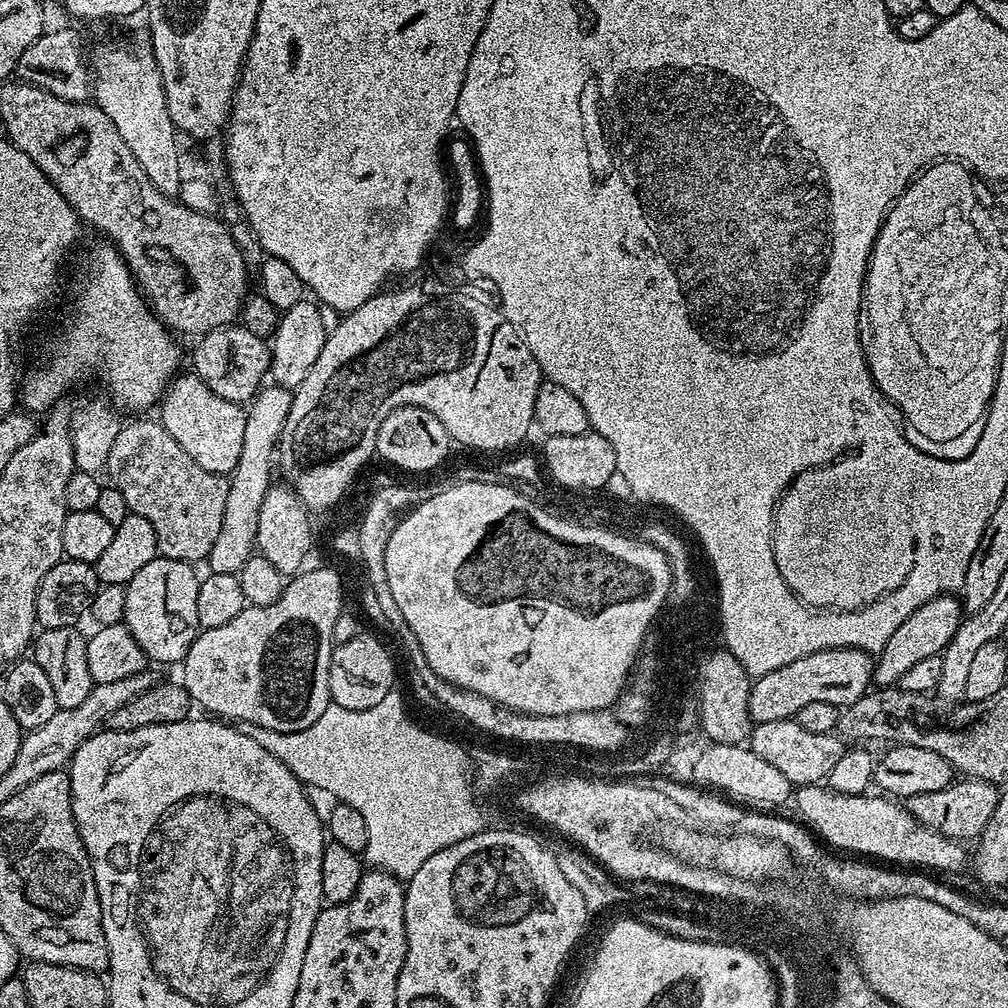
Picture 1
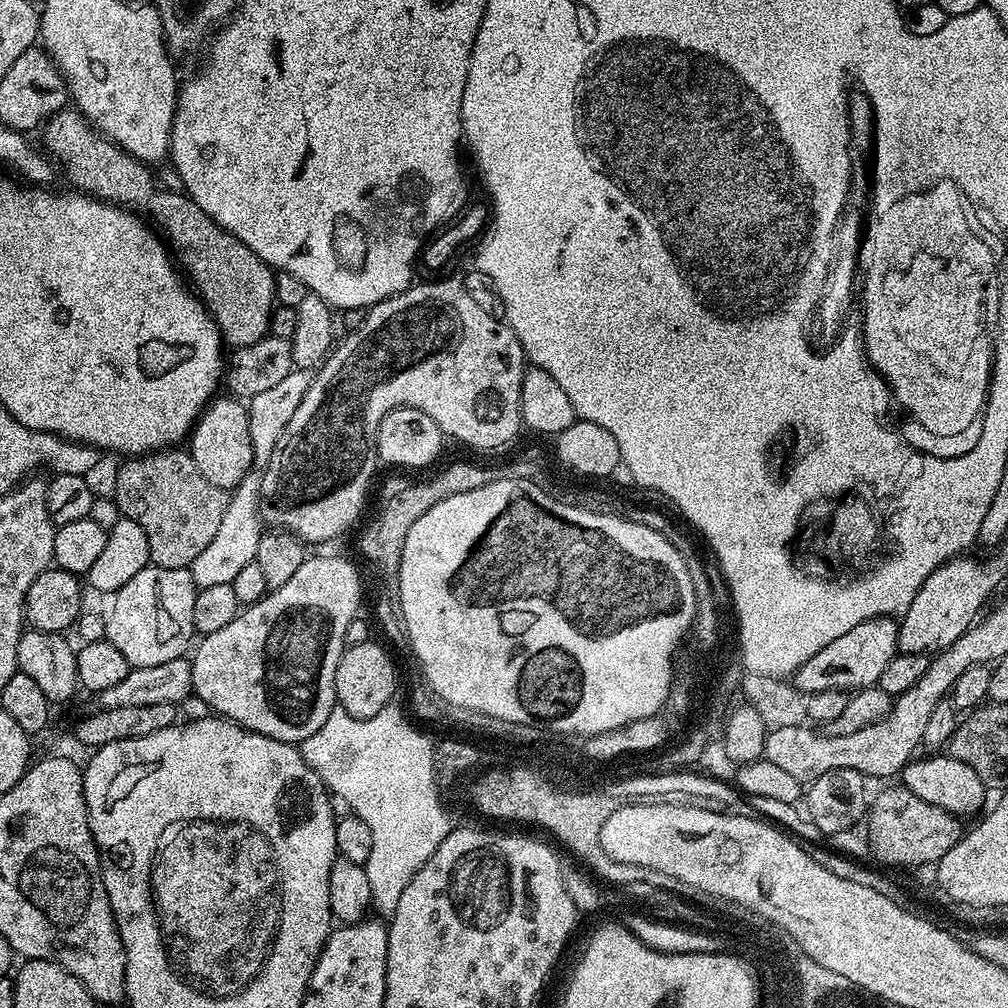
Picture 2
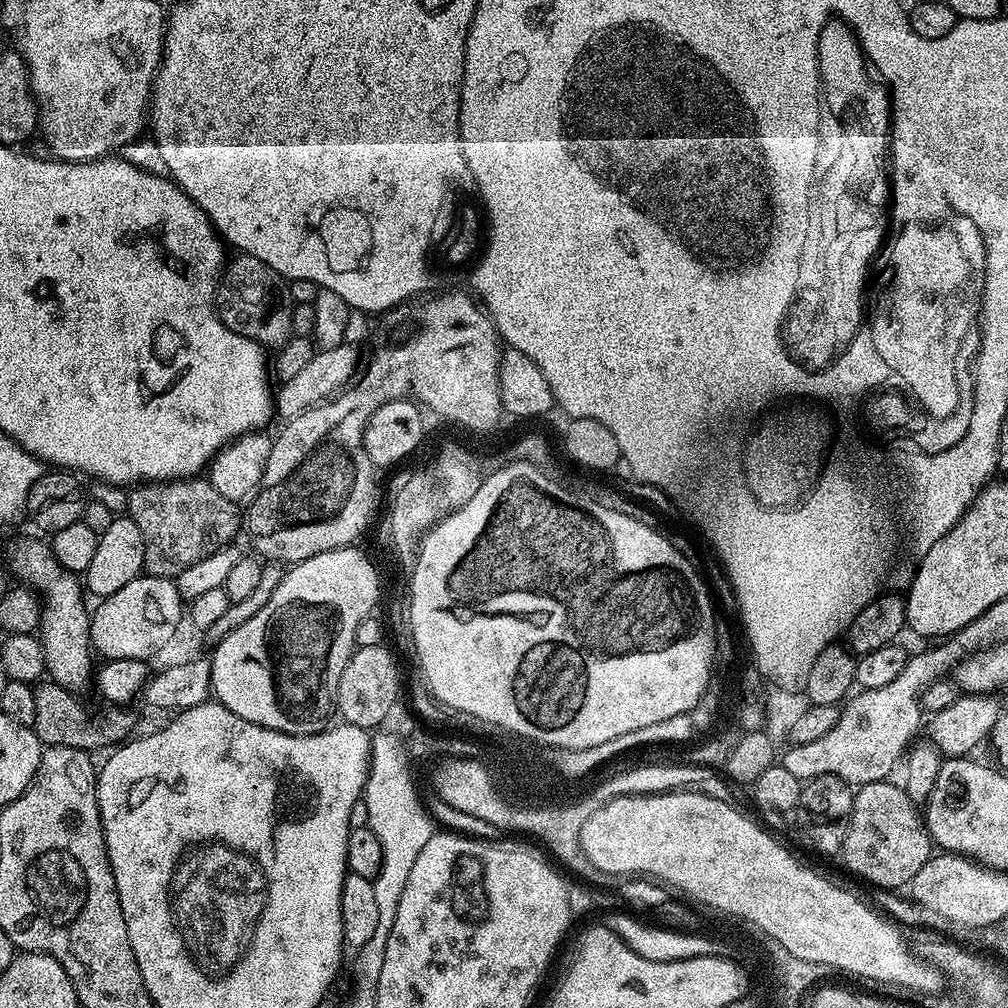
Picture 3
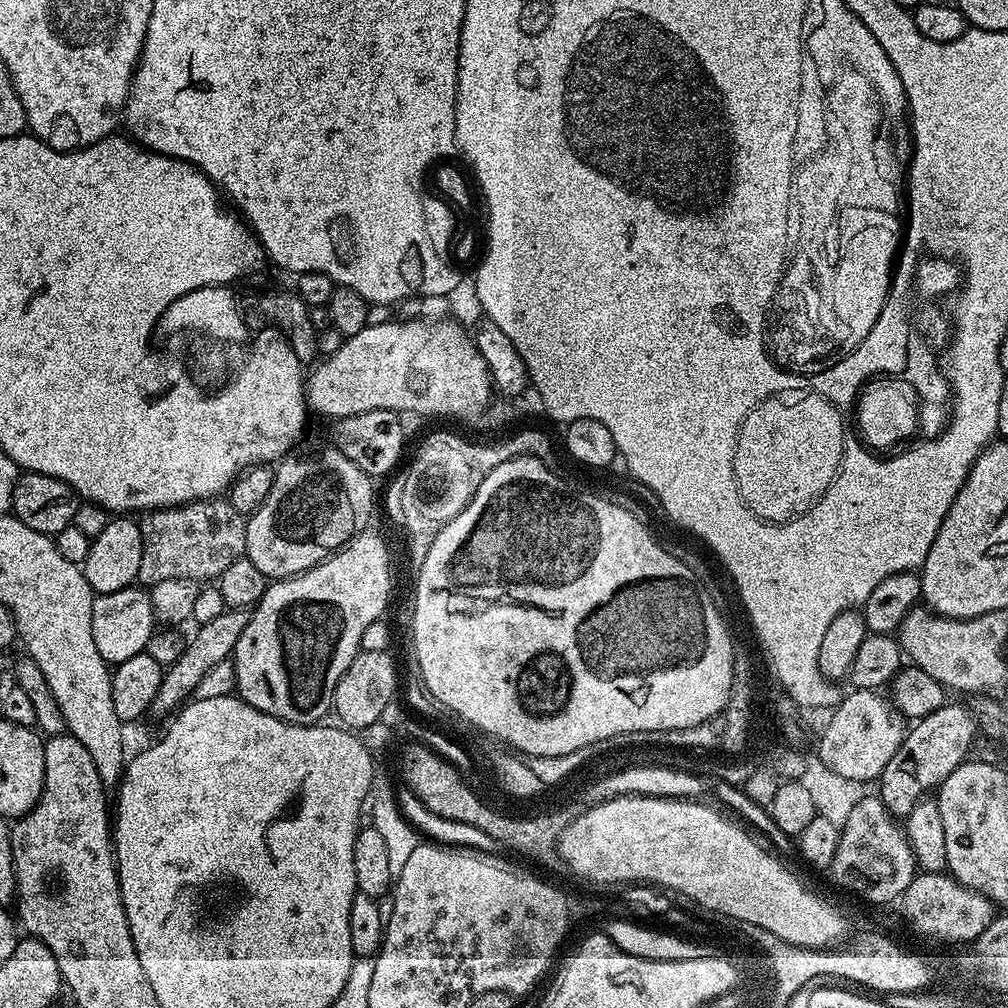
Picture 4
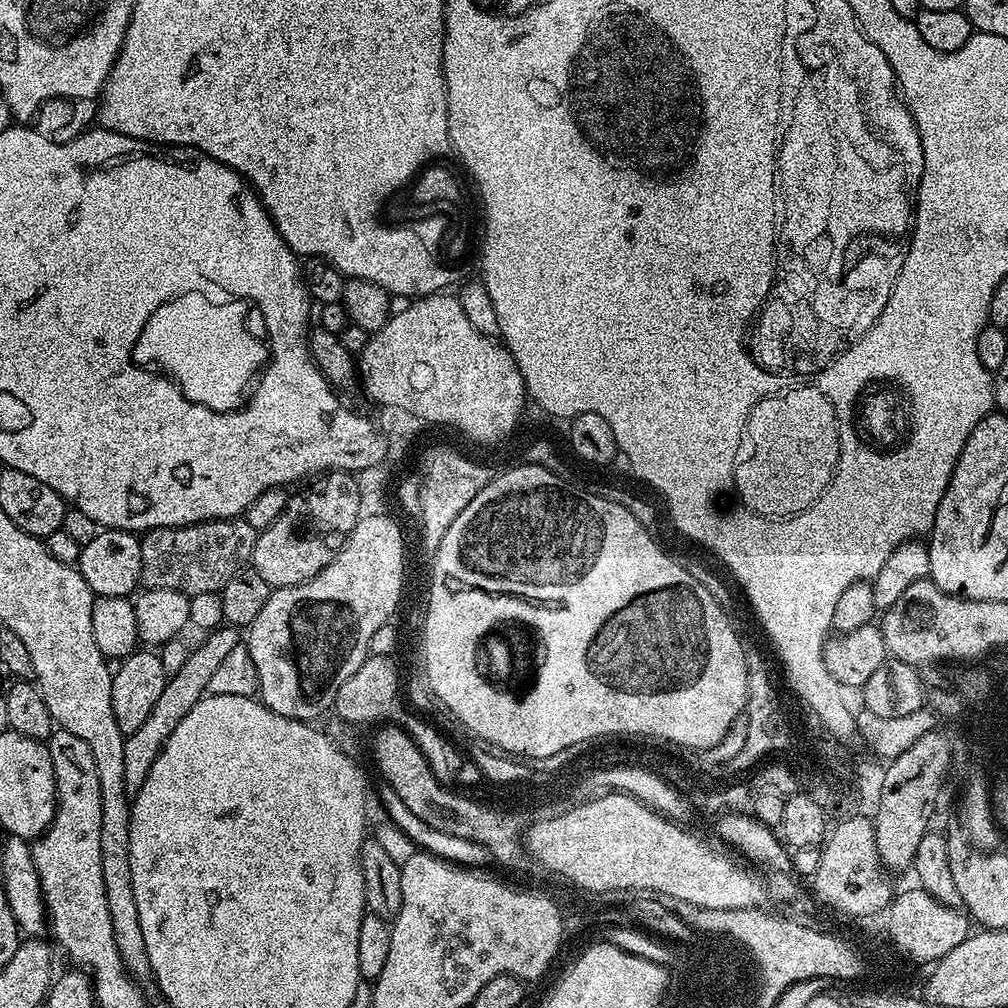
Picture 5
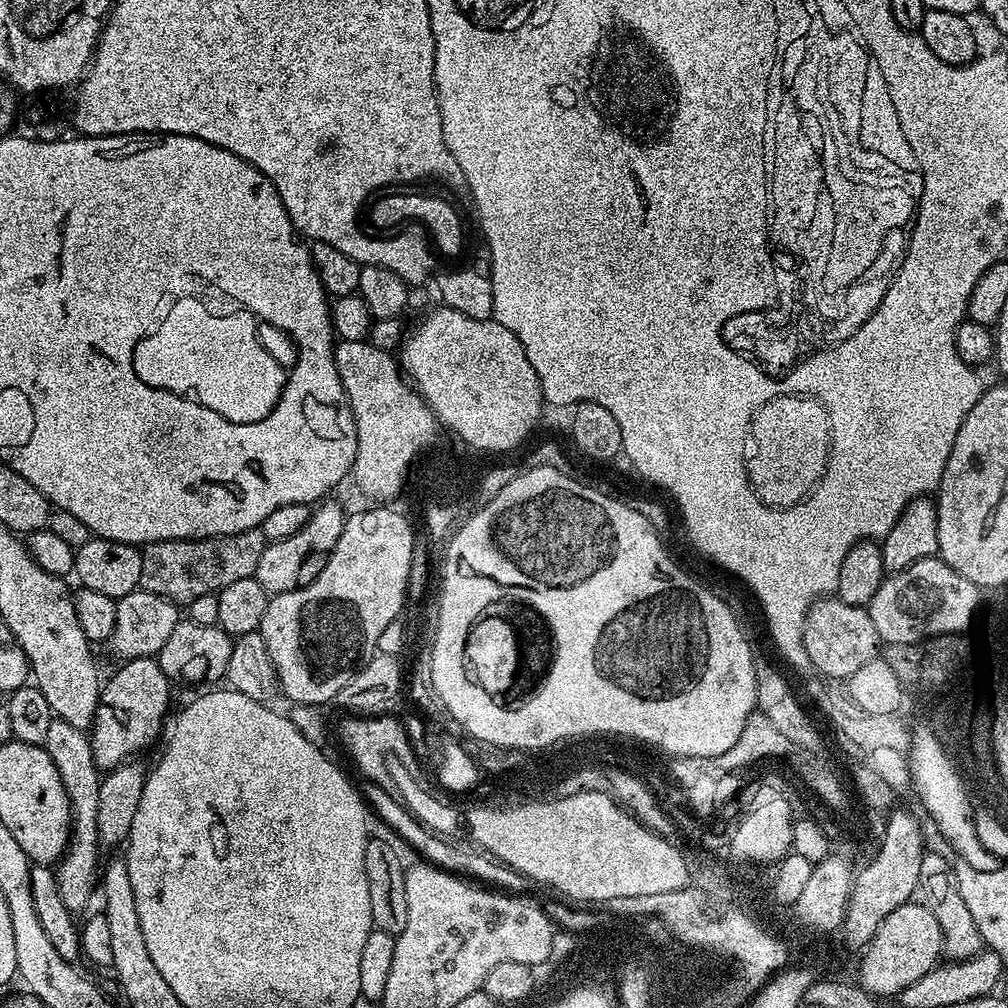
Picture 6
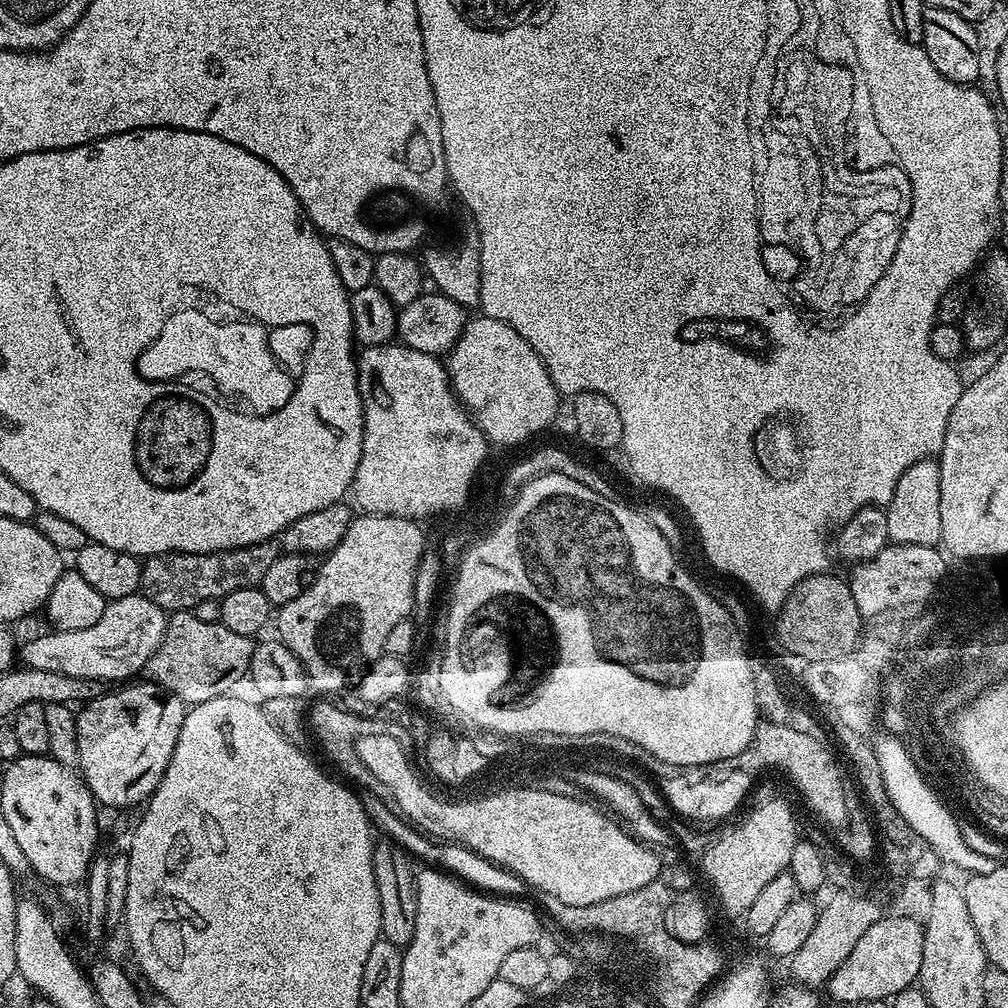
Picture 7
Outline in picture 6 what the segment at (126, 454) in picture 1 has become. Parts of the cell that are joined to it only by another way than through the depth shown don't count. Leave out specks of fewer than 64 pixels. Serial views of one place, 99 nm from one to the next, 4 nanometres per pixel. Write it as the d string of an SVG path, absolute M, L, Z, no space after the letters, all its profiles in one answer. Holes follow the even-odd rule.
M260 528L242 530L238 534L225 536L207 536L201 540L163 540L153 544L143 545L140 557L142 558L142 578L140 588L146 592L153 592L162 598L172 601L177 606L187 606L194 602L194 598L202 598L202 594L219 593L226 586L256 575L258 561L262 559L262 550L270 543Z

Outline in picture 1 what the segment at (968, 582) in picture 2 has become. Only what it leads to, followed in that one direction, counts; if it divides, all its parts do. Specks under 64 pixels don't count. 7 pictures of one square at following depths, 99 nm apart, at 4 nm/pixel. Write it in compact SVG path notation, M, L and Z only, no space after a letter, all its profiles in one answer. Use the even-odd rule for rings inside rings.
M955 595L935 596L930 602L920 604L898 630L894 630L890 642L874 660L872 679L880 686L899 685L902 674L914 666L914 662L922 662L922 658L930 658L943 653L944 647L954 638L962 619L962 604Z

